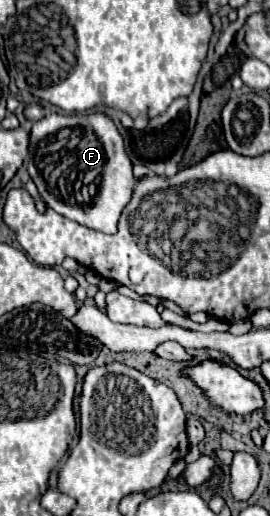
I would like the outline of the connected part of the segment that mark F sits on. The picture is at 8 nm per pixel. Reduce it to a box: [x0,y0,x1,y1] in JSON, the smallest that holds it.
[26,114,134,234]

